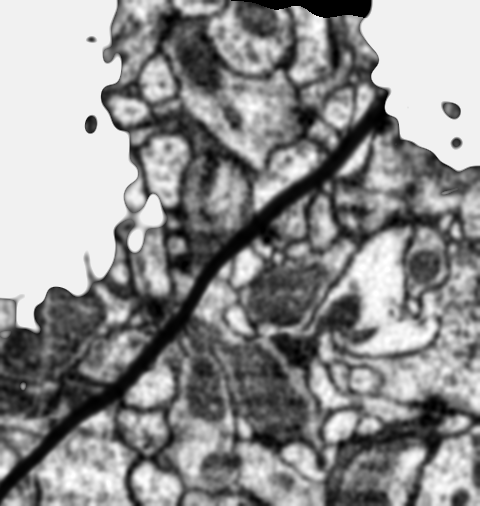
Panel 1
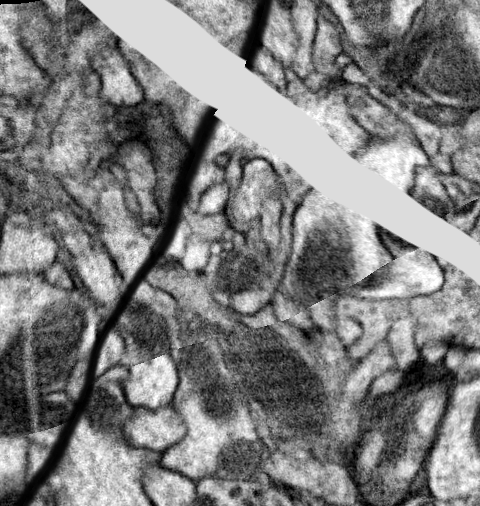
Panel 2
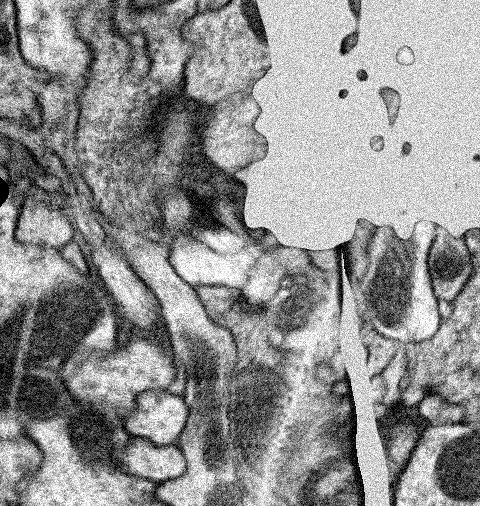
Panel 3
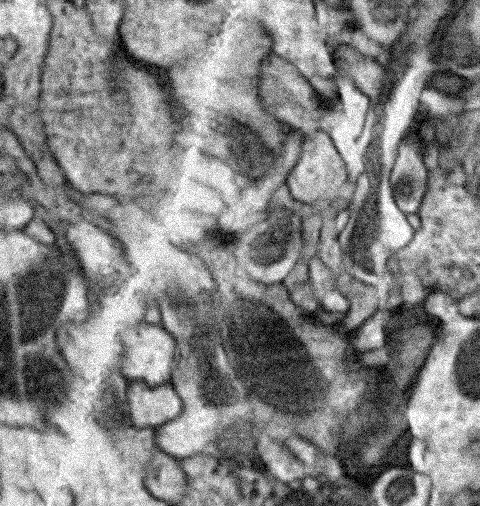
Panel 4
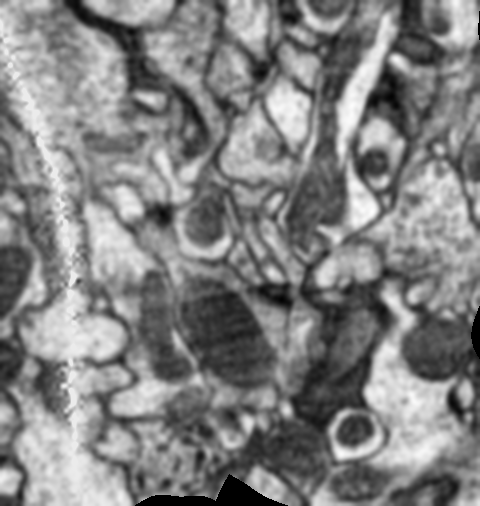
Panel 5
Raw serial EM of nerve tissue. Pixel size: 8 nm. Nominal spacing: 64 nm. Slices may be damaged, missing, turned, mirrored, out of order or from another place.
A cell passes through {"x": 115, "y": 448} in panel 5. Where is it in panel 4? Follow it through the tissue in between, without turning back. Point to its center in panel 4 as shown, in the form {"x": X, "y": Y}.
{"x": 166, "y": 479}

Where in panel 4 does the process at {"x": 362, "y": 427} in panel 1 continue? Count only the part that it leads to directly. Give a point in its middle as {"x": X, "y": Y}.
{"x": 377, "y": 357}

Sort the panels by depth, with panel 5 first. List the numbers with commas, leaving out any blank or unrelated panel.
5, 4, 3, 2, 1

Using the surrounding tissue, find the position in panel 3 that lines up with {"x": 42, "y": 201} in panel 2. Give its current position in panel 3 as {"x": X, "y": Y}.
{"x": 62, "y": 186}

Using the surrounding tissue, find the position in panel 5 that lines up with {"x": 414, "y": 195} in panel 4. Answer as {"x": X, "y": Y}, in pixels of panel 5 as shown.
{"x": 390, "y": 168}

